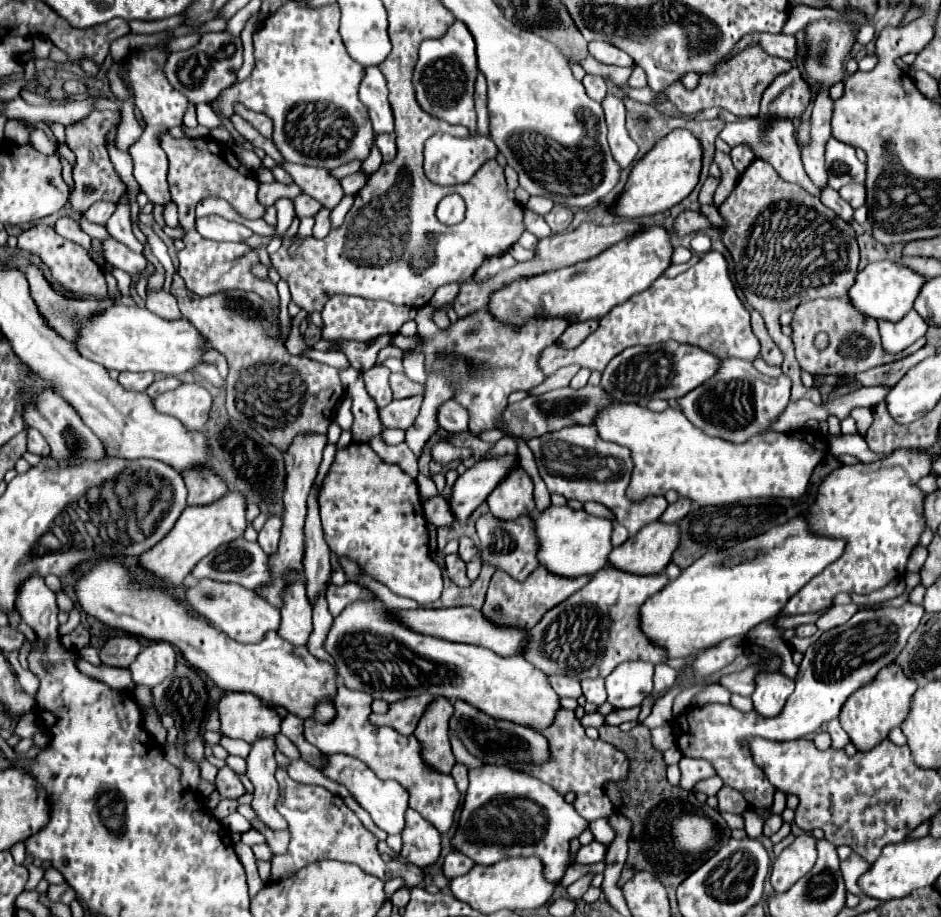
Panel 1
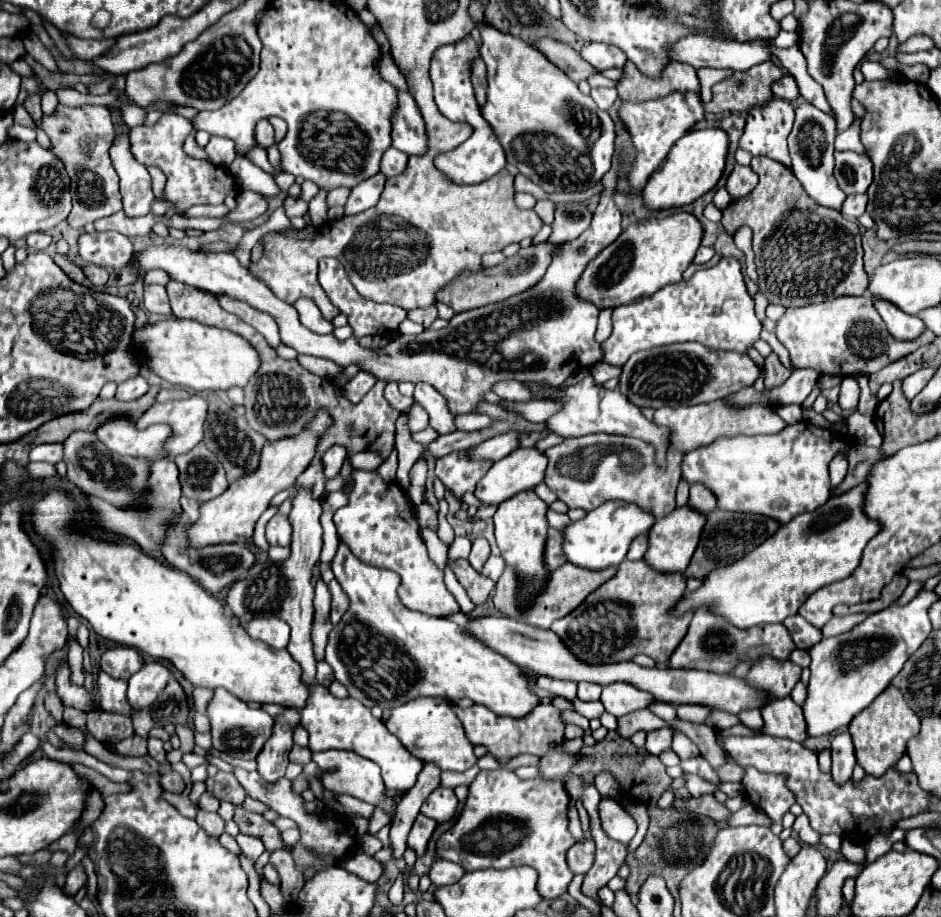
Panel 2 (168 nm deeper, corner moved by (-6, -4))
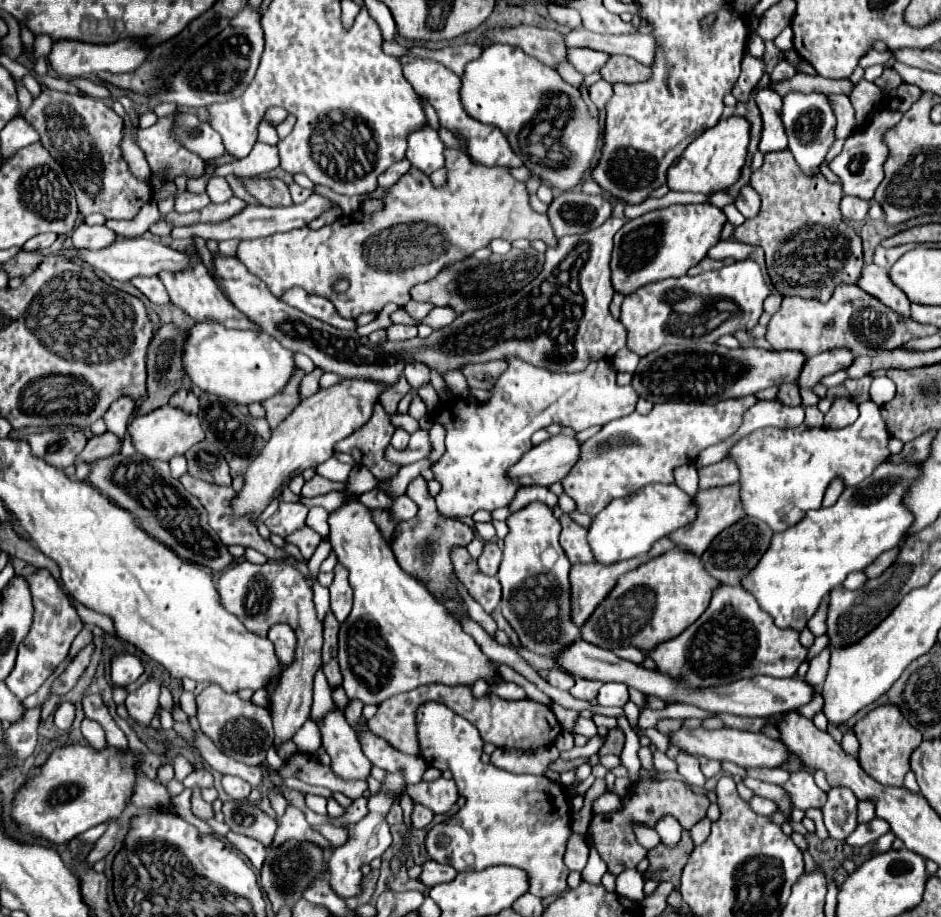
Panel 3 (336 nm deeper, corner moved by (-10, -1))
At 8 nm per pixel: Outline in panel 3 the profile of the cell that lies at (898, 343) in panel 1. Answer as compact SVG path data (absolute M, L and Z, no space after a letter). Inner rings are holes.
M865 265L861 277L857 279L857 285L863 291L871 293L873 297L879 297L879 301L883 301L885 305L889 305L891 309L895 309L895 313L901 313L903 317L909 317L909 305L911 305L911 301L891 281L887 269L877 267L877 265Z

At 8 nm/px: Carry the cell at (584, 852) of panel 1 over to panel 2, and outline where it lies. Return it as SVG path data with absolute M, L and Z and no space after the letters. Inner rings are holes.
M587 838L585 842L577 842L567 852L567 864L573 874L585 874L595 862L595 842Z

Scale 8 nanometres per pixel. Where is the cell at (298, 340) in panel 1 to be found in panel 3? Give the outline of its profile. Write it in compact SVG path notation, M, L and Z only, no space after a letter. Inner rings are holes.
M315 369L313 373L309 373L309 375L305 375L305 377L301 379L301 385L299 385L299 393L303 393L301 399L313 395L313 393L319 389L319 377L321 377L321 375L323 375L323 371L321 371L321 369Z

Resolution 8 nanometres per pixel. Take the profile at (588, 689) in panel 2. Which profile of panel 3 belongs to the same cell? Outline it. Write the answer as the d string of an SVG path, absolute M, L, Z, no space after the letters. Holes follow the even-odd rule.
M575 677L575 685L569 689L569 693L575 697L575 699L585 699L589 703L595 701L595 693L599 691L603 683L601 681L595 681L595 679L583 679L583 677Z

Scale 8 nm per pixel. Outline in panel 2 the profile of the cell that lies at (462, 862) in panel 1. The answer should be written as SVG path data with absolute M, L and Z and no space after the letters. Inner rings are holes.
M435 860L431 870L429 870L429 878L435 886L447 886L447 884L455 884L457 880L461 880L461 876L465 874L465 870L449 860Z

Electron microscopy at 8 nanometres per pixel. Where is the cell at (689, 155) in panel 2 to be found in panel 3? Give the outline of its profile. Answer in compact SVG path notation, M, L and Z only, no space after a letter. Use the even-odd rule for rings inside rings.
M729 117L721 119L715 127L707 129L707 133L699 135L683 155L671 165L667 173L667 185L671 191L693 191L693 193L713 193L719 189L731 187L745 165L747 147L751 139L751 123L745 117Z

